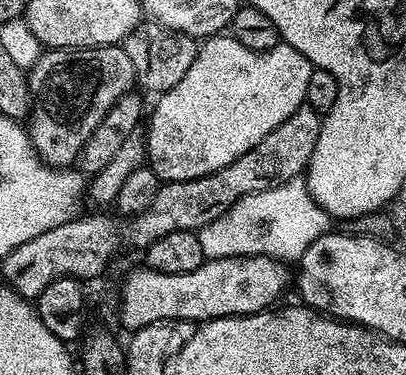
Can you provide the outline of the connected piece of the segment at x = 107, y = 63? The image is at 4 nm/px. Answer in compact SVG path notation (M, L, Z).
M96 47L96 48L55 48L42 51L37 65L28 73L28 81L35 89L35 103L31 108L31 119L27 124L29 139L33 141L33 148L38 156L51 168L68 169L69 164L80 157L83 146L91 134L95 134L95 126L103 122L107 110L115 106L115 102L135 84L135 73L131 66L131 58L127 58L124 47Z

